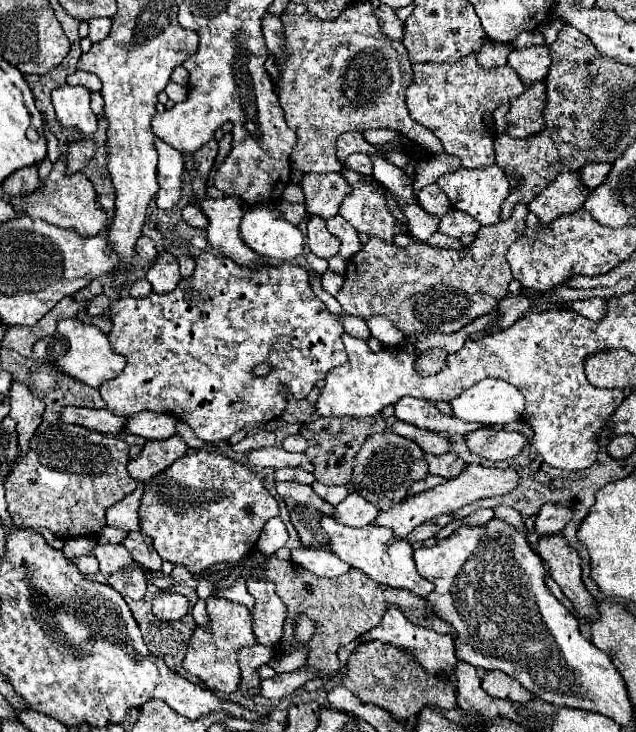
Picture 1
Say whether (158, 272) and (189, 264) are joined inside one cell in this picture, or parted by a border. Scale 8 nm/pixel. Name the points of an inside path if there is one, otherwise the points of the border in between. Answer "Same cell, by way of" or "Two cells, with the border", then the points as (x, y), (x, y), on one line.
Two cells, with the border (177, 253), (178, 266), (180, 276), (182, 278)

